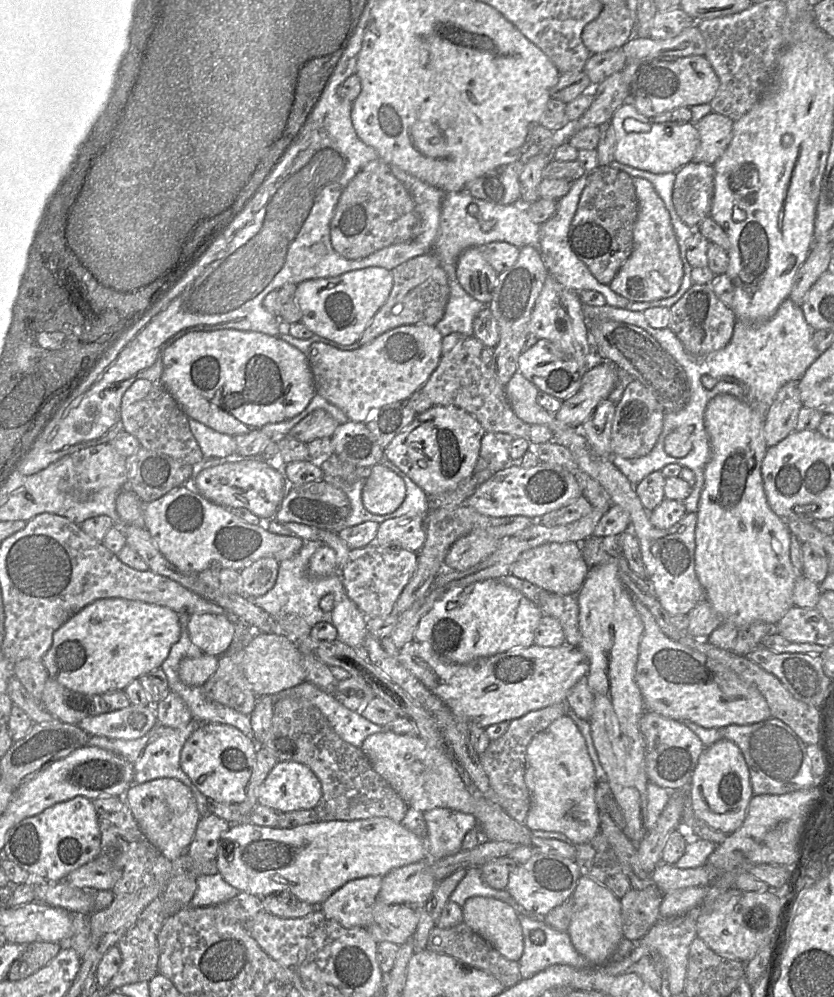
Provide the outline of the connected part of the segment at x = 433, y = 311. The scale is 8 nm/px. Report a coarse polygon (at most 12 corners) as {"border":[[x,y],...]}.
{"border":[[433,253],[391,270],[360,346],[402,325],[435,326],[449,298]]}

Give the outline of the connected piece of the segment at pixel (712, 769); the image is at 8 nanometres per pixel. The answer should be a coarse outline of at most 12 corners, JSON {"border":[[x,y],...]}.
{"border":[[704,746],[689,782],[695,818],[731,834],[752,796],[739,747]]}

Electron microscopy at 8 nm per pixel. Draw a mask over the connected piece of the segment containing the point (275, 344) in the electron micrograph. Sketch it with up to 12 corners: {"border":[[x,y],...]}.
{"border":[[188,332],[161,384],[231,436],[291,419],[316,394],[279,337]]}

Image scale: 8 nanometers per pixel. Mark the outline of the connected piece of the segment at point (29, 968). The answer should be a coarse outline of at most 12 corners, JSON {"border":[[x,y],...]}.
{"border":[[59,942],[24,945],[7,978],[25,979],[63,948]]}

